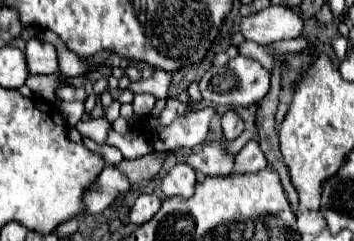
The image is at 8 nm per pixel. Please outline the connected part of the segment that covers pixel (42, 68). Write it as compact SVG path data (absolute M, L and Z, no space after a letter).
M32 37L26 43L24 55L26 55L30 73L44 73L44 75L58 73L58 59L56 59L56 49L52 43Z

